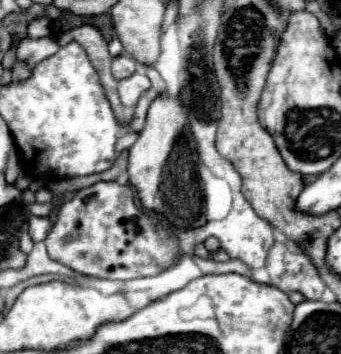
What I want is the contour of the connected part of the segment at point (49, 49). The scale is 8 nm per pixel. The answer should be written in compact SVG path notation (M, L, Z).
M38 38L38 40L22 40L18 50L16 50L16 62L26 62L32 70L32 66L36 66L36 62L42 62L44 58L56 54L58 44L54 38Z

